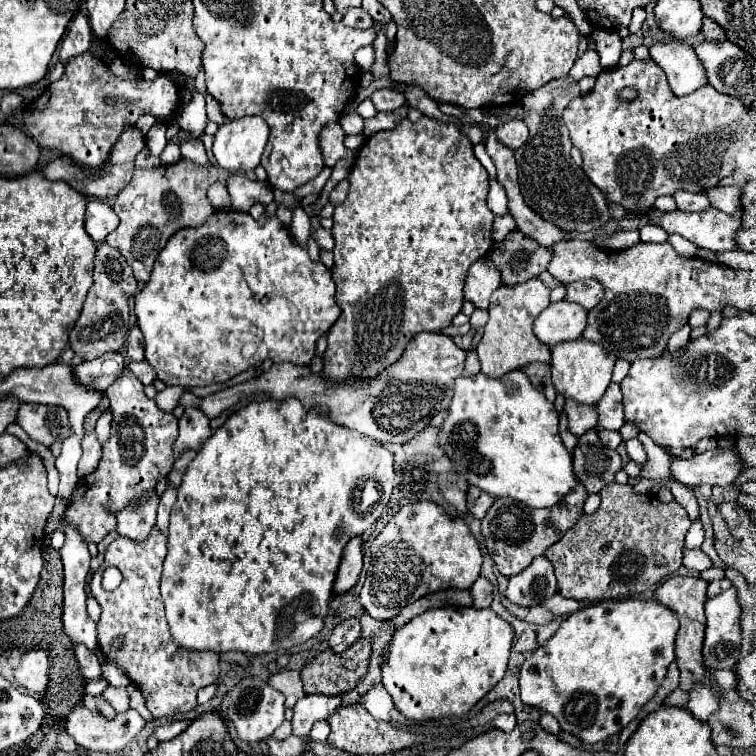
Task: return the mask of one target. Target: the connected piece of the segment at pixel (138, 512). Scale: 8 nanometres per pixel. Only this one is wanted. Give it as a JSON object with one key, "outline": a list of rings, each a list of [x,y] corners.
{"outline":[[[156,490],[144,492],[138,500],[134,500],[134,504],[128,504],[128,508],[122,508],[122,512],[118,512],[116,532],[132,540],[144,540],[156,524],[158,502],[160,498]]]}

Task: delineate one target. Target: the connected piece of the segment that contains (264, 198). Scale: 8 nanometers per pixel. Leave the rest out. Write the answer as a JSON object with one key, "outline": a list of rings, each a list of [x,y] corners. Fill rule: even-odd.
{"outline":[[[234,174],[226,182],[230,198],[232,198],[232,210],[236,212],[248,212],[254,204],[268,206],[272,202],[272,188],[268,182],[252,182],[242,174]]]}

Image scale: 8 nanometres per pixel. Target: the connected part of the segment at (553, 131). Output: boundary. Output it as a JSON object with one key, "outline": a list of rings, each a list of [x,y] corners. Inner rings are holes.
{"outline":[[[570,78],[552,80],[546,86],[528,92],[522,98],[524,122],[530,128],[530,138],[516,150],[518,162],[518,184],[524,202],[544,220],[576,232],[590,232],[604,226],[610,218],[608,202],[604,194],[586,178],[582,168],[578,168],[570,158],[572,142],[568,130],[562,124],[562,110],[572,98],[580,96],[578,82]]]}

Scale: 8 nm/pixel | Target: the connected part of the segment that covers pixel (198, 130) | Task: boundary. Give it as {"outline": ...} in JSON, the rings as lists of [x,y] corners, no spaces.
{"outline":[[[194,92],[192,100],[186,106],[180,106],[176,112],[174,122],[182,128],[194,134],[194,138],[198,138],[204,132],[206,126],[206,110],[204,110],[204,94],[202,92]]]}

